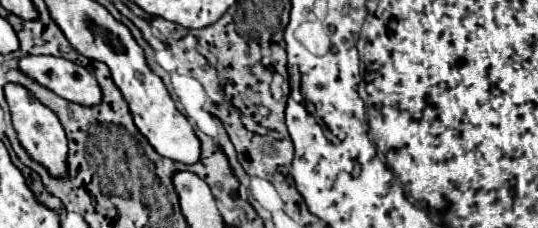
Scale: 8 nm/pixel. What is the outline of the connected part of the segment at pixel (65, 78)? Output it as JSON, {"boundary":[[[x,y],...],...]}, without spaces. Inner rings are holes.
{"boundary":[[[28,55],[20,59],[18,69],[66,101],[84,107],[94,107],[102,101],[102,89],[96,77],[86,67],[68,59],[54,55]]]}

